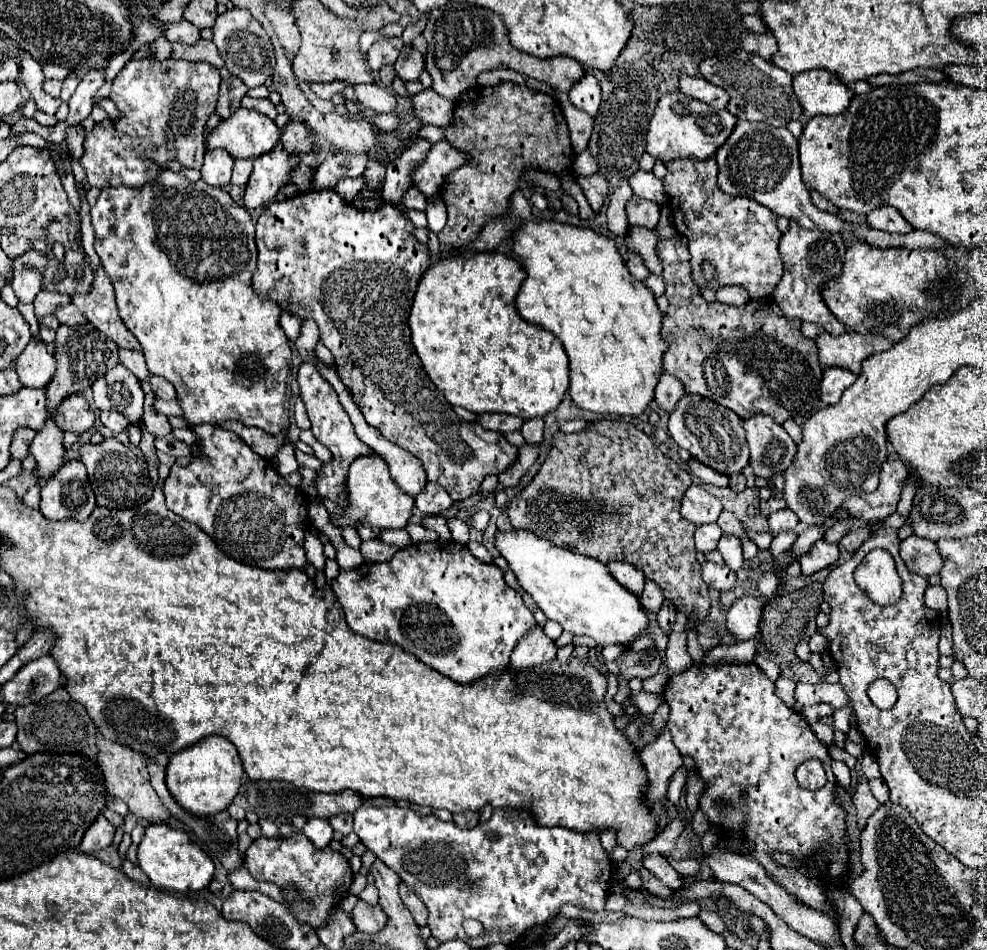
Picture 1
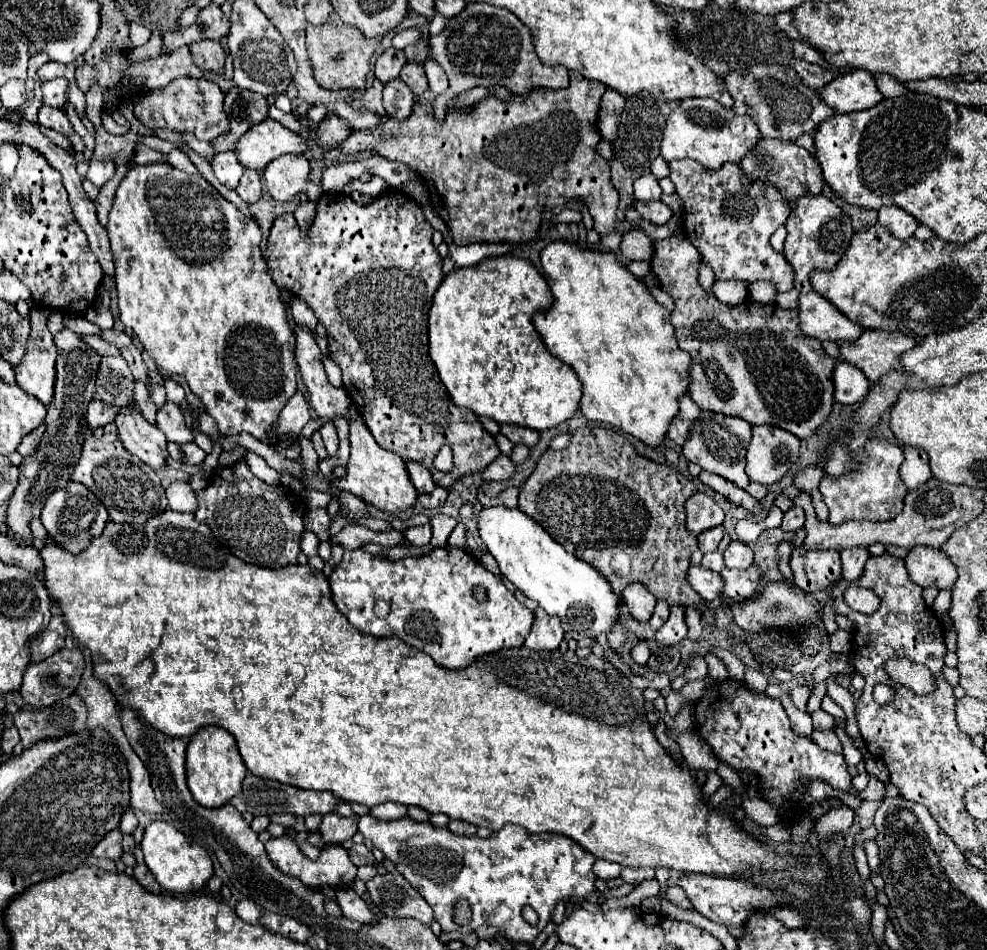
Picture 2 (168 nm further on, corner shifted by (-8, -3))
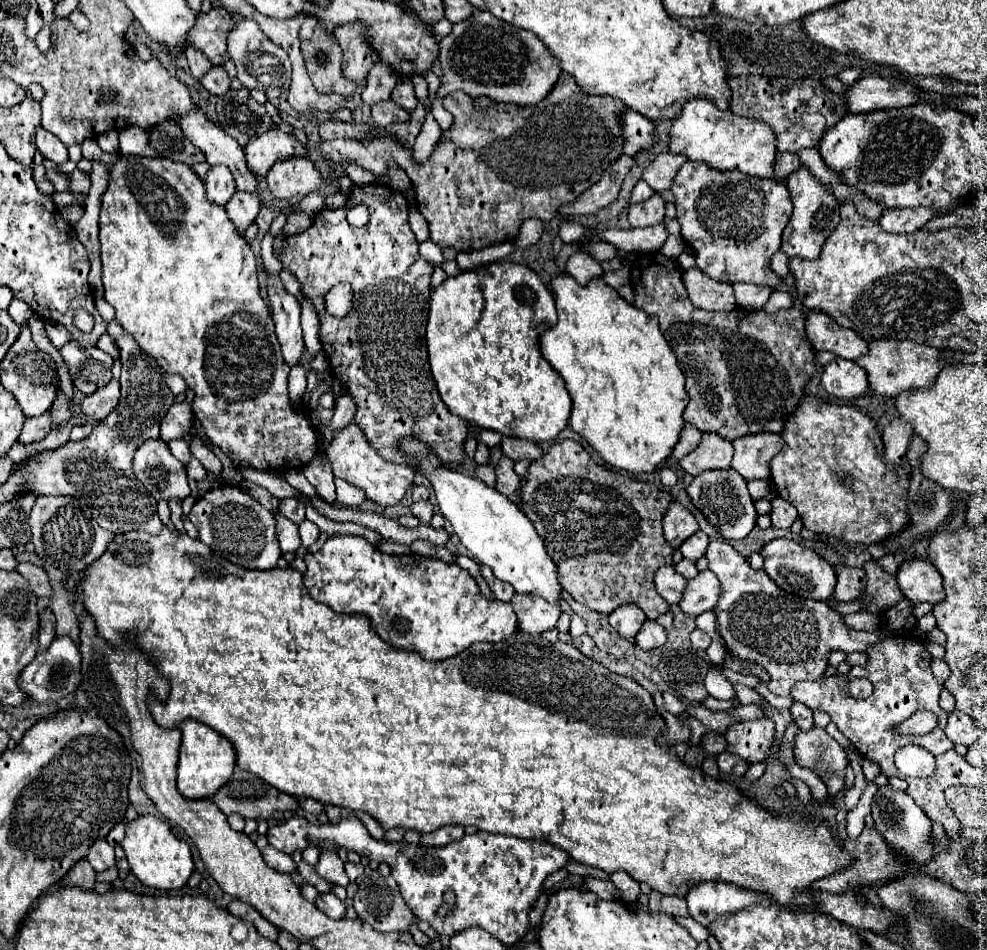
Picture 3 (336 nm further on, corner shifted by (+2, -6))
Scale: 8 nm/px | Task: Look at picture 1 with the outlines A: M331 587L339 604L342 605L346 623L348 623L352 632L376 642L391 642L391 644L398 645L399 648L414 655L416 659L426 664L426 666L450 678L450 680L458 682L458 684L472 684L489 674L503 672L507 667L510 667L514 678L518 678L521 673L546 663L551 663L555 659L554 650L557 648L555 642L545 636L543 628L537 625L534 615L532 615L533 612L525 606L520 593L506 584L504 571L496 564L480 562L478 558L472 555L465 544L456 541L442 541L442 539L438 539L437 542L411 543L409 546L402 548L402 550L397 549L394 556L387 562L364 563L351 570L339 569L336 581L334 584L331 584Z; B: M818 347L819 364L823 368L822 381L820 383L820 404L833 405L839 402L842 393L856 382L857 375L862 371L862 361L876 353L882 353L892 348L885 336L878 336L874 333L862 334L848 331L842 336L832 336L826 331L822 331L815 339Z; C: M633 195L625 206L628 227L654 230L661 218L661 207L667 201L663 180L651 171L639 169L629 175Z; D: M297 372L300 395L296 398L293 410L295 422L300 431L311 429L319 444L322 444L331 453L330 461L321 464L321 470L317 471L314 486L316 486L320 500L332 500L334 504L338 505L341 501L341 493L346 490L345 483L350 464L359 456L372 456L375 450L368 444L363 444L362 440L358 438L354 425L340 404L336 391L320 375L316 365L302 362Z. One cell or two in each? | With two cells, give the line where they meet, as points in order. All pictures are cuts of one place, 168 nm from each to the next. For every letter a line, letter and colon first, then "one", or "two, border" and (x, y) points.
A: two, border (536, 625), (514, 646), (509, 655), (509, 666)
B: two, border (823, 369), (830, 366), (844, 367), (856, 375)
C: two, border (633, 195), (644, 197), (661, 206)
D: two, border (300, 394), (306, 411), (311, 428)

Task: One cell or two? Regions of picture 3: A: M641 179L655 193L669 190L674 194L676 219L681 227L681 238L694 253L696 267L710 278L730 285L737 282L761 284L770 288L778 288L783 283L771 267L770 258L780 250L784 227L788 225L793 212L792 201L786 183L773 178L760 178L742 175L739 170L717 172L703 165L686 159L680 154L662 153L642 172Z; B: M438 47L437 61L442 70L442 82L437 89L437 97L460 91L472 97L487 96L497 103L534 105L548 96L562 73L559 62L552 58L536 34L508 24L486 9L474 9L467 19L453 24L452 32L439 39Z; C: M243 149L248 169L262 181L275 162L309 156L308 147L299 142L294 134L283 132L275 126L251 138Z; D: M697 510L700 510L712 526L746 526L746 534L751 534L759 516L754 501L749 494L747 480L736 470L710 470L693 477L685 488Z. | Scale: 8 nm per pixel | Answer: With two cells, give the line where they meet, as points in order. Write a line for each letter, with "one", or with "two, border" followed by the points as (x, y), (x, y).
A: two, border (687, 159), (672, 176), (669, 189)
B: one
C: one
D: one

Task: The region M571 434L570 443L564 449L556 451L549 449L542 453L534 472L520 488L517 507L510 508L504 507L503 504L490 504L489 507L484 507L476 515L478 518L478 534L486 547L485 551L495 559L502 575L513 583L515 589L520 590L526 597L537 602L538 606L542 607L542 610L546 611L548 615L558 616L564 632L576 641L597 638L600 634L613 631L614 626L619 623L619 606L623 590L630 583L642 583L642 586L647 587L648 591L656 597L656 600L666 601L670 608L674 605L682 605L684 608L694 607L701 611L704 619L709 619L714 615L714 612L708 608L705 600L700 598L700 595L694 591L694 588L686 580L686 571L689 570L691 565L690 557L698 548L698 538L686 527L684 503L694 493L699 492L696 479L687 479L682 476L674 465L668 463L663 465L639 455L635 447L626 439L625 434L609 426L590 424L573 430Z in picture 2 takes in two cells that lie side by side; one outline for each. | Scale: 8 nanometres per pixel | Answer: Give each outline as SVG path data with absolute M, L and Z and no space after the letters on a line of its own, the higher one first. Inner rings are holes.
M590 424L571 432L570 443L561 450L542 453L534 472L520 488L517 508L542 525L552 539L566 551L598 570L621 598L630 583L642 583L656 600L674 605L694 607L709 619L711 611L705 600L686 580L690 557L698 548L697 535L686 527L684 503L699 492L696 479L687 479L671 464L660 464L639 455L625 434L603 424Z
M503 504L489 505L477 513L478 534L486 547L486 550L496 563L502 575L508 578L526 597L537 602L548 615L558 616L562 623L564 632L570 638L580 641L581 639L597 638L600 634L613 631L614 626L619 623L619 606L621 598L612 591L608 580L598 570L584 563L577 556L566 551L562 545L552 539L542 525L517 507L504 507Z

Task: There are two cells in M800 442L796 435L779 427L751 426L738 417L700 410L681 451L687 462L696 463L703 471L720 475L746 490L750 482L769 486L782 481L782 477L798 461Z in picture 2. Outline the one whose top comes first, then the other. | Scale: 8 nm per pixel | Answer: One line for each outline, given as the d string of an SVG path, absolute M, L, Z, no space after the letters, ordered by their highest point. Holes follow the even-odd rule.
M700 410L694 420L689 439L681 447L687 462L696 463L703 471L720 475L744 490L750 479L746 475L746 449L751 438L751 425L738 417L721 415L712 411Z
M770 425L751 426L751 438L746 449L746 475L753 483L761 483L766 486L782 481L782 477L798 461L801 439L790 432L783 431L779 427Z

